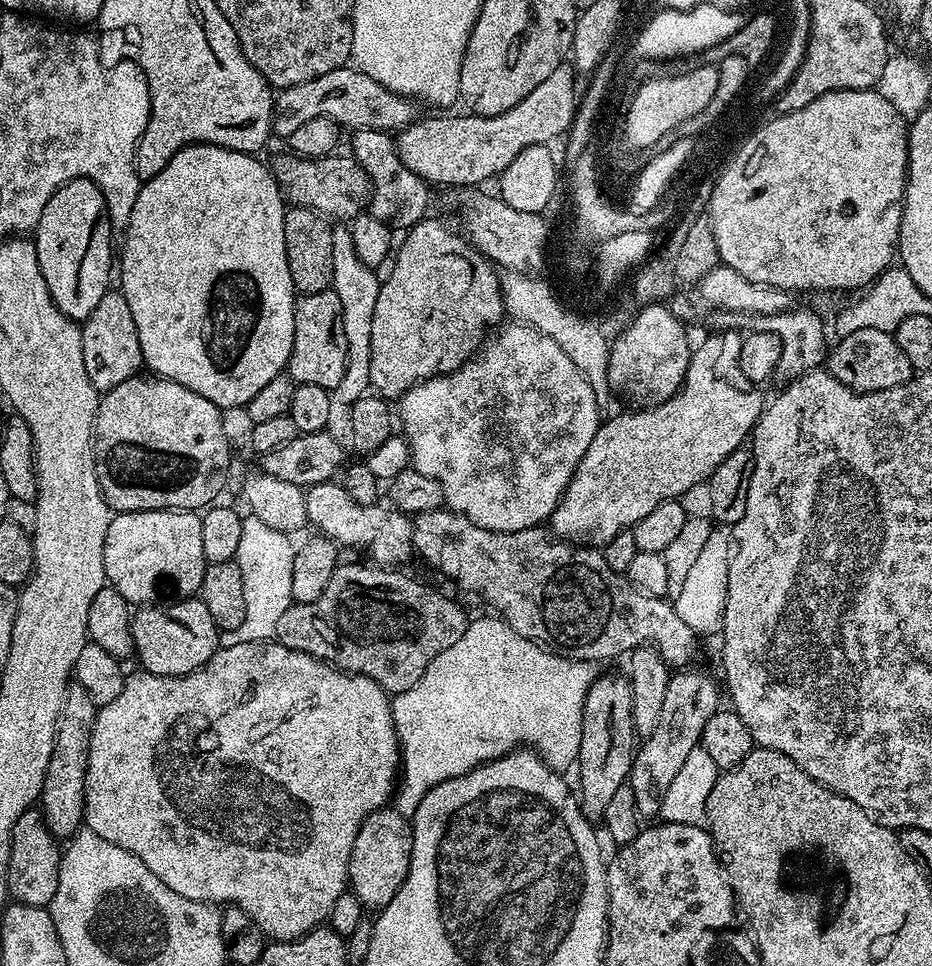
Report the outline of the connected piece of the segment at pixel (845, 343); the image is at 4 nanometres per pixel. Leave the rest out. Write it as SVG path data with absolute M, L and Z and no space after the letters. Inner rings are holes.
M873 328L854 330L854 334L839 337L827 353L826 371L838 378L842 386L850 386L855 392L877 392L907 384L914 375L910 358L902 354L895 335Z

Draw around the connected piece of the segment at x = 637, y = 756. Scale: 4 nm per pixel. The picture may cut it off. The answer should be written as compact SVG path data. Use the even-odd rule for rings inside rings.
M680 670L669 679L666 686L666 698L662 702L662 714L658 714L658 726L654 726L654 734L643 741L644 744L635 749L632 757L632 769L628 775L628 785L634 790L634 798L638 802L641 817L659 817L660 807L666 798L666 790L682 770L690 750L700 744L700 735L704 732L706 722L718 710L716 704L720 700L720 692L716 684L704 672Z

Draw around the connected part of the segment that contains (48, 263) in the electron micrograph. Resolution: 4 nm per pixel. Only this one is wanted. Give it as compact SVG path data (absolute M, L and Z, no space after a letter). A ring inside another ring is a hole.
M78 178L66 182L46 202L34 229L36 266L42 270L44 287L53 305L69 321L84 321L110 291L108 283L114 280L112 239L104 195L93 180Z

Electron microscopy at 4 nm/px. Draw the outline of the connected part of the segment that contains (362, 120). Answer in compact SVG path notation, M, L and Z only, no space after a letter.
M345 66L330 70L330 74L322 74L310 82L279 89L272 102L272 131L277 137L280 135L280 138L286 138L294 134L294 130L302 126L302 122L310 122L310 118L325 115L348 130L365 128L392 134L416 121L416 108L417 101L391 92L354 66Z

